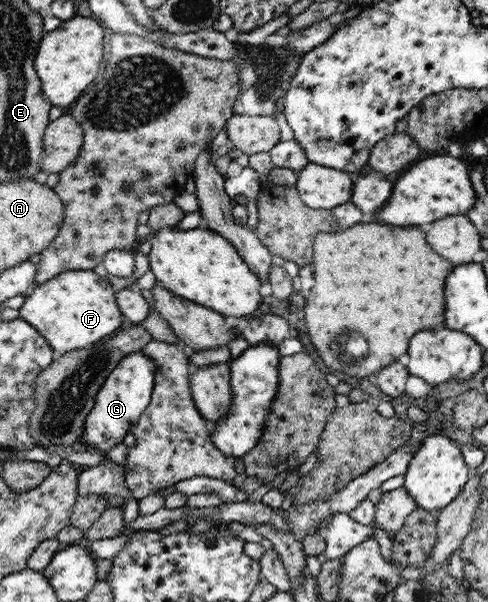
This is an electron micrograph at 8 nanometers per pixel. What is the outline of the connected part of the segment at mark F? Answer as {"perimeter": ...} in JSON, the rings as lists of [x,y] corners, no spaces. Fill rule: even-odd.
{"perimeter":[[[101,270],[69,271],[39,284],[28,293],[19,317],[27,320],[55,351],[55,359],[69,351],[85,349],[121,327],[120,307],[109,279]]]}

